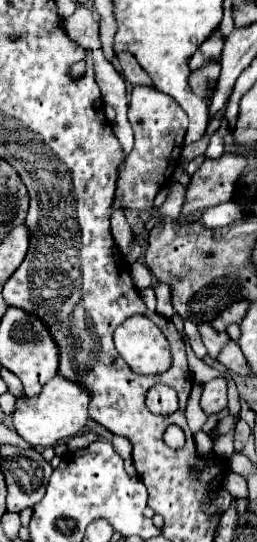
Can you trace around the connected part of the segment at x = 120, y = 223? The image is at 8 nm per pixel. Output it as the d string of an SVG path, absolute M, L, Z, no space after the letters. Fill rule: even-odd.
M122 209L112 211L112 237L114 237L116 245L118 245L118 249L126 255L128 247L130 247L130 241L132 241L132 229L130 229Z

